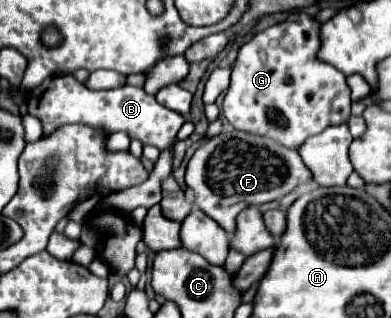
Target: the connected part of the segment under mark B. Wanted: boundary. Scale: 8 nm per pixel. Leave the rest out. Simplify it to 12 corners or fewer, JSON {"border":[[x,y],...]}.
{"border":[[76,78],[46,82],[28,112],[44,134],[62,124],[160,150],[186,122],[144,88],[94,92]]}

